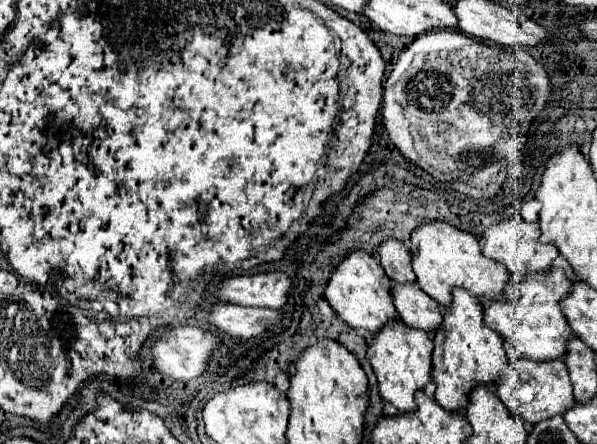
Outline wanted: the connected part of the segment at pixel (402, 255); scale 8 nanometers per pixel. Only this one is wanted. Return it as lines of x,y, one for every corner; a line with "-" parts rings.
388,238
388,240
380,242
378,260
380,260
384,272
394,282
412,282
416,278
412,272
412,264
410,264
410,252
404,246
404,242
400,242
396,238

